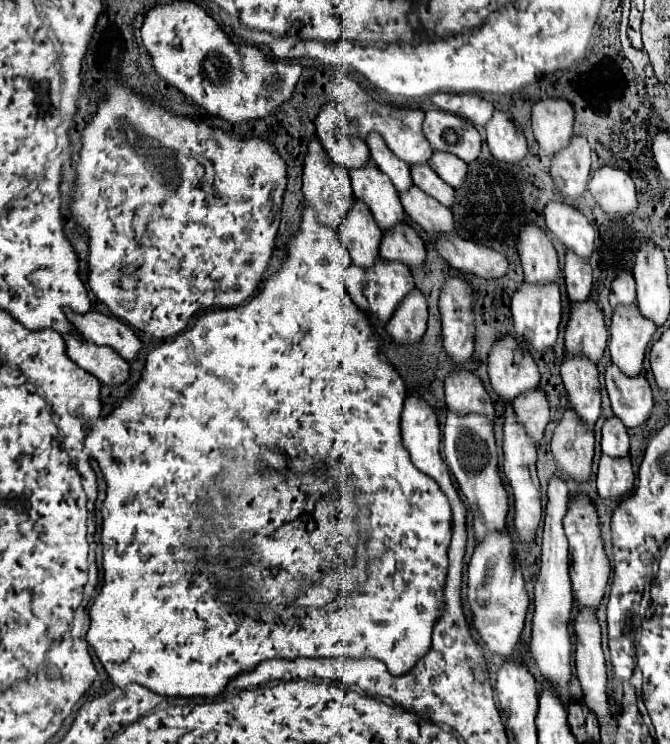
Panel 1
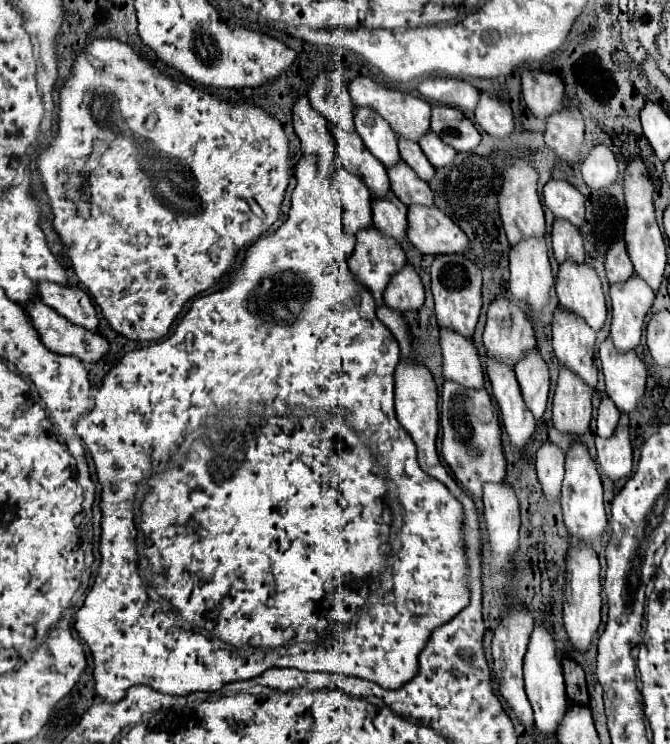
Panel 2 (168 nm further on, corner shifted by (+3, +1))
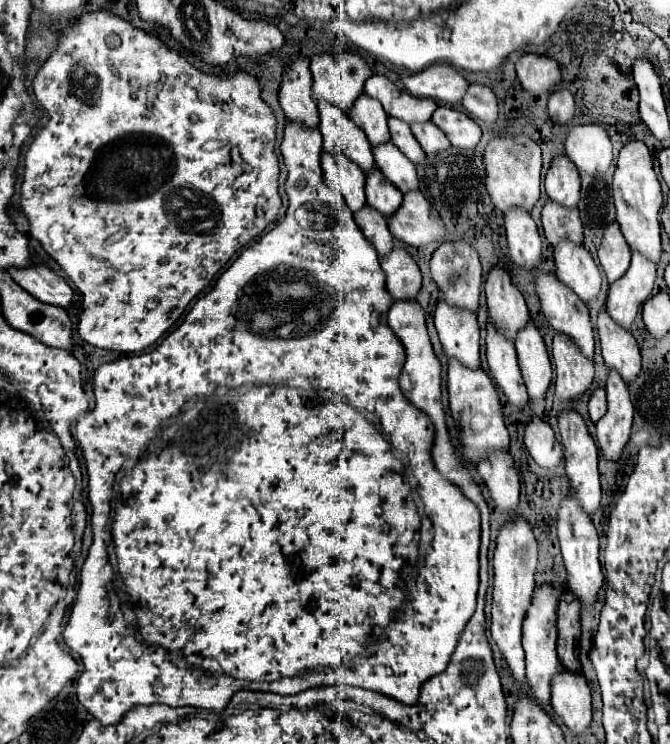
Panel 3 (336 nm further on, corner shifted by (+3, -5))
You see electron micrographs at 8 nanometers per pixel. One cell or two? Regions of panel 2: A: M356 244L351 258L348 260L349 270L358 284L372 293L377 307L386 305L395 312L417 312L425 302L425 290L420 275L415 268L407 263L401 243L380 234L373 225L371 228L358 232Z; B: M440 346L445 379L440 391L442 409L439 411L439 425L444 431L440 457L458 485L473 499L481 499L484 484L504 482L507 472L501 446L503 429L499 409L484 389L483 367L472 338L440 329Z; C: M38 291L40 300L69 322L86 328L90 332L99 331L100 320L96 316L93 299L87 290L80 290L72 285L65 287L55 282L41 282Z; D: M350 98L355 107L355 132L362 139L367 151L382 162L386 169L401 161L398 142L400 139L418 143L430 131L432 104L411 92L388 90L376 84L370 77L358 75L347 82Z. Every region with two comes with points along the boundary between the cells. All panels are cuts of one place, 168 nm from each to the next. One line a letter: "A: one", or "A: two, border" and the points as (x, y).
A: two, border (406, 262), (388, 282), (383, 291), (384, 304)
B: two, border (445, 380), (453, 380), (474, 389), (483, 389)
C: one
D: two, border (355, 109), (357, 107), (367, 107), (375, 111), (400, 138)

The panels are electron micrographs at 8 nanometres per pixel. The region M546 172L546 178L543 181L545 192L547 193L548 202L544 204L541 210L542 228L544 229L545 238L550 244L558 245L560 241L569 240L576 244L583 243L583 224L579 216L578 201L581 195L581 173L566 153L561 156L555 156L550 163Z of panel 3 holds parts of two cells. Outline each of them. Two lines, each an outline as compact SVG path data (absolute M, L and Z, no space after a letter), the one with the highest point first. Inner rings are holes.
M566 153L555 156L547 171L542 184L548 195L547 198L568 208L577 206L581 195L581 173L567 158Z
M549 199L547 201L541 210L545 238L552 245L558 245L563 240L582 244L583 224L578 207L568 208L565 205L559 205L559 202Z

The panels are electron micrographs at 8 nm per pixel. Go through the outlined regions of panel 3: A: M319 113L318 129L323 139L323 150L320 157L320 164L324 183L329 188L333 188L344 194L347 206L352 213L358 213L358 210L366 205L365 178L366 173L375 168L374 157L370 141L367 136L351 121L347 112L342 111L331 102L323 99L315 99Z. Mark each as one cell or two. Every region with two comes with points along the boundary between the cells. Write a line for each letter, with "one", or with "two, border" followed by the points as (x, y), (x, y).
A: two, border (323, 149), (331, 152), (340, 152), (365, 173)

